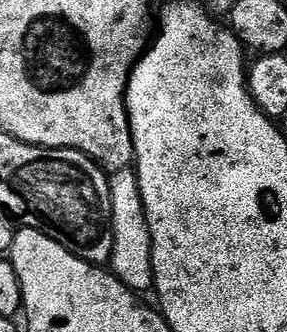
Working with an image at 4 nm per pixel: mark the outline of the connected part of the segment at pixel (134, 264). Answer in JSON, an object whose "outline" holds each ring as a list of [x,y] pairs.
{"outline":[[[133,168],[118,170],[111,174],[110,209],[112,210],[112,232],[114,233],[114,249],[110,264],[113,274],[123,285],[134,293],[148,292],[153,288],[152,238],[149,225],[145,219],[140,186]]]}

